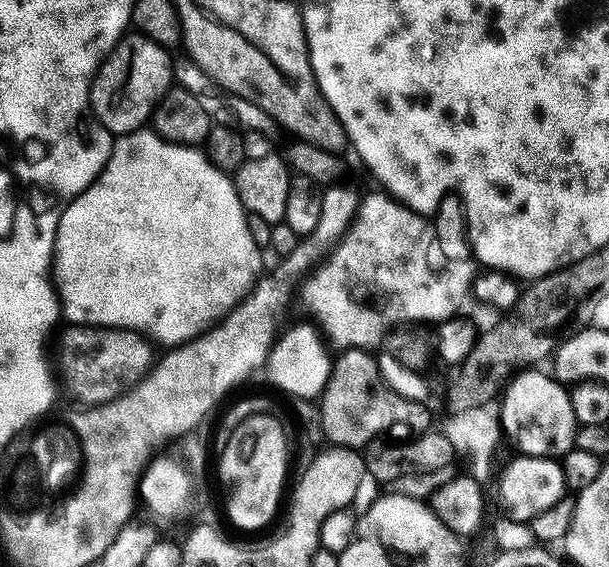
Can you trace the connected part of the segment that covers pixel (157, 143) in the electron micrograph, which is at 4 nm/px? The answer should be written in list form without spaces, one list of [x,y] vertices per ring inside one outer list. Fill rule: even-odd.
[[[143,127],[134,133],[121,134],[115,140],[112,151],[108,155],[108,163],[100,171],[96,180],[68,207],[64,207],[64,215],[60,215],[60,227],[56,231],[54,244],[54,260],[52,262],[52,281],[58,291],[58,304],[61,312],[74,327],[97,327],[100,329],[131,329],[140,333],[151,342],[162,347],[182,345],[185,341],[196,339],[201,333],[214,328],[223,317],[227,317],[245,297],[254,290],[258,278],[263,276],[263,250],[252,239],[252,231],[248,231],[247,211],[240,203],[240,195],[236,191],[231,174],[216,168],[201,148],[192,145],[181,145],[166,141],[153,128]]]

